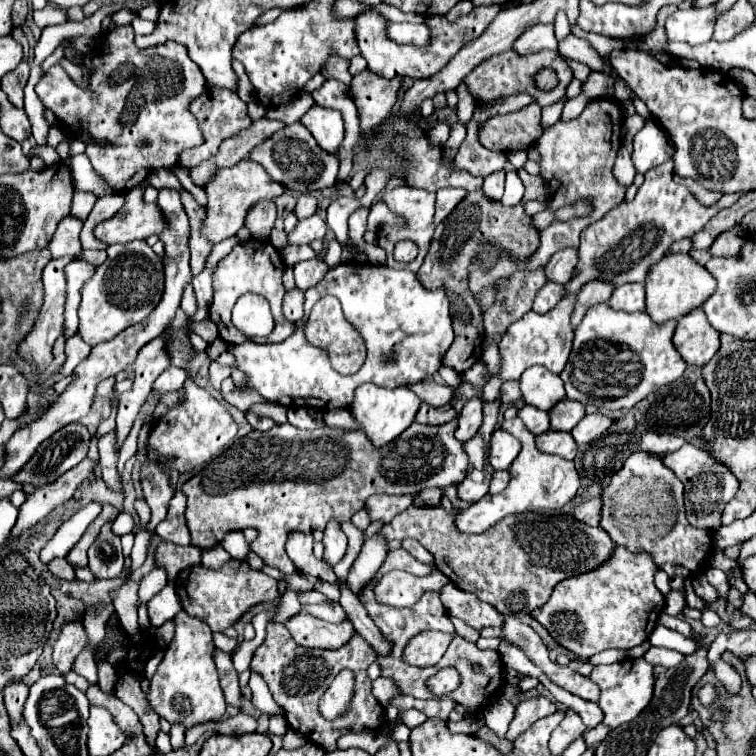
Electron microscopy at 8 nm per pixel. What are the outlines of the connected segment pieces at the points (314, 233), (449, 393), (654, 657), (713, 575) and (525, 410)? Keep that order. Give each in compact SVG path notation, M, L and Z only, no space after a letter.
M313 214L313 216L297 222L293 232L287 234L287 242L299 246L299 244L309 244L311 240L323 240L325 230L327 230L327 226L319 218L319 214Z
M417 382L417 384L411 384L411 390L415 390L415 394L423 402L435 404L435 406L445 406L455 398L455 388L453 386L437 384L437 382Z
M651 646L651 650L643 656L649 664L653 666L665 666L665 668L673 668L673 666L679 666L685 658L685 654L681 652L675 652L675 650L667 650L667 648L655 648Z
M711 568L705 573L705 575L708 577L708 582L712 586L716 587L716 585L724 585L723 587L717 586L716 590L719 590L719 592L724 592L724 590L728 591L727 584L729 584L729 582L726 574L723 571L717 568Z
M525 404L521 410L519 410L519 418L525 422L525 426L533 432L533 434L543 434L551 428L549 424L549 414L535 408L535 406L529 406Z

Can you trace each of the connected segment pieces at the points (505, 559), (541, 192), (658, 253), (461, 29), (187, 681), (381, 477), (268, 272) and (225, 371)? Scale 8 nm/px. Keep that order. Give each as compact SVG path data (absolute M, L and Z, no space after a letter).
M413 506L403 512L399 512L391 522L387 522L379 535L385 536L387 541L405 540L413 538L421 542L433 556L437 568L459 588L477 594L479 600L495 606L501 614L531 614L533 610L541 608L555 588L557 582L591 572L603 562L607 562L615 550L615 542L611 536L599 528L599 526L587 526L573 518L573 514L567 516L545 516L537 512L523 512L523 514L509 514L503 520L499 520L491 530L481 534L463 534L455 528L455 516L457 512L447 512L443 506Z
M521 173L525 185L523 200L517 206L503 206L501 202L489 200L483 190L469 192L455 210L435 228L435 236L431 240L431 248L423 260L423 266L419 268L419 280L425 288L445 288L447 298L451 302L451 316L453 316L453 330L455 340L449 346L449 350L443 356L445 366L459 368L463 372L463 366L473 366L481 360L481 336L483 336L483 322L479 320L477 304L473 302L473 294L469 290L469 268L473 264L473 258L481 250L491 250L489 240L501 240L501 248L507 248L507 242L511 242L513 254L521 256L523 260L533 254L539 248L539 232L531 224L531 216L525 214L523 204L533 200L548 200L550 189L548 183L540 176Z
M673 160L645 174L645 182L631 202L621 202L611 208L599 222L587 226L579 246L579 280L565 284L565 294L579 292L587 280L607 280L615 286L625 282L645 282L653 264L657 264L667 248L681 238L691 238L699 232L721 208L731 206L741 194L723 194L713 206L703 206L685 186L673 182Z
M491 4L491 6L477 6L471 14L457 18L455 22L449 22L445 16L433 16L429 18L429 28L431 28L431 44L427 48L415 48L409 44L397 44L387 36L387 18L379 12L375 12L373 8L367 8L365 12L355 16L355 38L357 38L357 46L363 54L363 58L367 60L367 66L373 72L379 72L379 76L413 76L413 78L427 78L435 72L439 72L439 68L443 68L461 48L463 44L479 38L487 26L491 24L491 20L497 16L501 8Z
M181 612L177 616L175 638L167 646L165 658L153 674L149 692L145 694L149 708L157 712L159 718L165 718L171 724L183 724L185 728L221 720L221 716L227 710L227 702L223 698L213 654L215 644L211 628L203 620L195 620Z
M413 422L407 432L383 448L375 448L363 432L339 432L329 428L319 428L319 432L315 432L299 430L291 424L277 424L269 432L253 430L183 484L183 492L187 496L185 520L191 532L191 546L207 550L221 544L223 536L231 530L257 528L259 538L253 542L253 552L263 558L267 566L273 566L283 574L295 574L295 564L291 564L289 556L283 552L287 532L323 530L331 518L339 522L351 520L351 516L359 512L365 500L373 494L417 494L427 488L459 484L467 474L467 466L469 458L463 444L455 438L455 428L451 428L451 422L439 426Z
M247 240L245 244L239 244L235 246L215 268L213 272L213 304L209 308L209 318L217 324L217 330L219 330L219 336L221 340L225 340L227 344L243 344L247 340L245 334L237 332L237 328L233 326L231 322L231 310L233 310L233 304L239 296L243 296L245 292L253 292L253 294L261 294L269 300L271 304L271 310L273 310L273 316L275 316L275 330L271 332L271 336L267 338L253 338L255 342L281 342L285 340L287 336L291 336L295 332L295 324L289 322L283 312L281 312L281 300L283 300L283 294L285 294L285 288L283 288L283 282L281 282L281 276L283 276L283 270L285 270L285 264L281 262L279 258L281 254L277 252L277 248L273 248L269 242L265 240Z
M217 361L212 362L209 367L210 384L219 390L222 381L231 375L235 367L237 367L235 362L231 366L221 365Z

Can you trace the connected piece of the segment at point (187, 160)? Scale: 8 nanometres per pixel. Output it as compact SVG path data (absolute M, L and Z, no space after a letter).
M207 86L195 100L189 102L189 110L191 110L193 116L199 120L201 130L203 130L203 136L205 136L205 142L203 142L199 148L183 150L183 152L179 154L177 164L183 166L183 168L187 168L187 170L191 170L191 168L199 166L203 160L215 156L219 144L221 144L225 138L235 136L239 130L251 126L251 118L247 116L247 104L237 96L237 92L233 92L233 90L229 90L229 88Z

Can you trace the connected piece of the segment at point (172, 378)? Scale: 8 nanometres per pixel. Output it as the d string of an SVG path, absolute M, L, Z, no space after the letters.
M171 366L171 368L167 368L167 370L157 378L157 382L153 384L153 390L159 392L157 396L161 398L161 396L167 394L167 392L177 392L177 390L183 386L185 378L187 378L187 372L185 372L185 370Z

